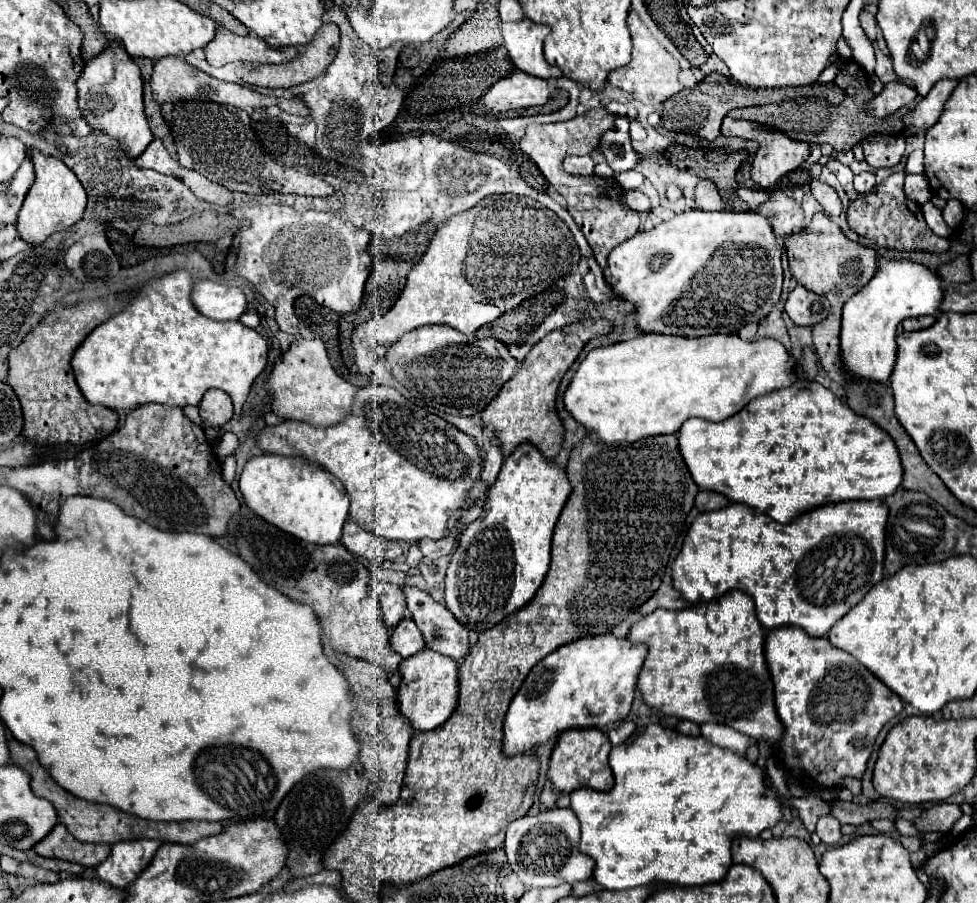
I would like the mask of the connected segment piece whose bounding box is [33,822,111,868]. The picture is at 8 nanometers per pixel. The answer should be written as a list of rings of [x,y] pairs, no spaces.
[[[59,822],[41,842],[37,842],[33,846],[33,850],[39,856],[45,856],[45,858],[59,858],[59,860],[77,862],[81,866],[91,868],[91,866],[101,864],[109,856],[111,846],[109,844],[85,844],[85,842],[79,842]]]

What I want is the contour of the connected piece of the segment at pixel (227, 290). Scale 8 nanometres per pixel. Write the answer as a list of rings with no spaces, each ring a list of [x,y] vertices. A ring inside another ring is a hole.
[[[211,280],[195,282],[193,304],[201,314],[219,322],[239,320],[247,312],[247,298],[237,286]]]

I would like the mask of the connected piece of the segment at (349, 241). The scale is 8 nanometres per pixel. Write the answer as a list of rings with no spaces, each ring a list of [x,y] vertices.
[[[271,204],[271,206],[253,206],[245,210],[245,216],[249,218],[249,228],[241,228],[231,246],[231,256],[227,254],[227,270],[229,262],[233,262],[235,274],[247,278],[275,308],[275,320],[283,332],[297,334],[297,316],[294,306],[299,296],[313,296],[321,306],[331,308],[335,312],[347,314],[355,312],[361,306],[363,298],[363,286],[369,276],[369,270],[373,270],[371,256],[367,252],[371,234],[365,228],[357,228],[351,222],[339,218],[333,212],[297,212],[291,206],[283,204]]]

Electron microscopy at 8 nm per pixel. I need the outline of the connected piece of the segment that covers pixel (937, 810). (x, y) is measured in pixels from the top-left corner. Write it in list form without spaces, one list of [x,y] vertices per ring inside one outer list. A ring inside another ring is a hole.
[[[943,802],[925,808],[923,814],[917,820],[913,820],[913,824],[919,832],[949,832],[953,828],[953,822],[959,818],[961,818],[959,806]]]

